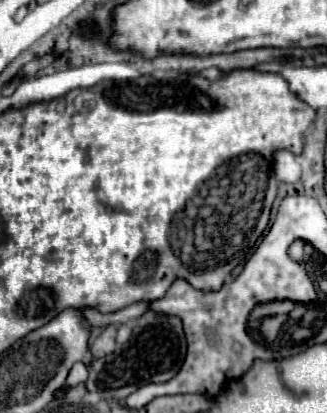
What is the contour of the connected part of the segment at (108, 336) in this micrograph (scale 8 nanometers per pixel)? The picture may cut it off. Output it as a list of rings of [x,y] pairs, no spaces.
[[[107,325],[101,331],[101,335],[91,345],[93,357],[103,357],[103,355],[109,355],[111,351],[115,351],[115,333],[117,333],[115,325]]]

